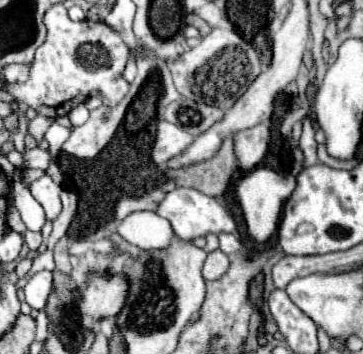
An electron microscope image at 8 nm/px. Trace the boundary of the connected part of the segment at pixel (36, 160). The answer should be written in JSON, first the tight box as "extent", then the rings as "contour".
{"extent":[19,148,49,172],"contour":[[[33,148],[23,152],[23,164],[19,170],[27,172],[29,168],[47,168],[47,164],[49,164],[49,152],[41,148]]]}

